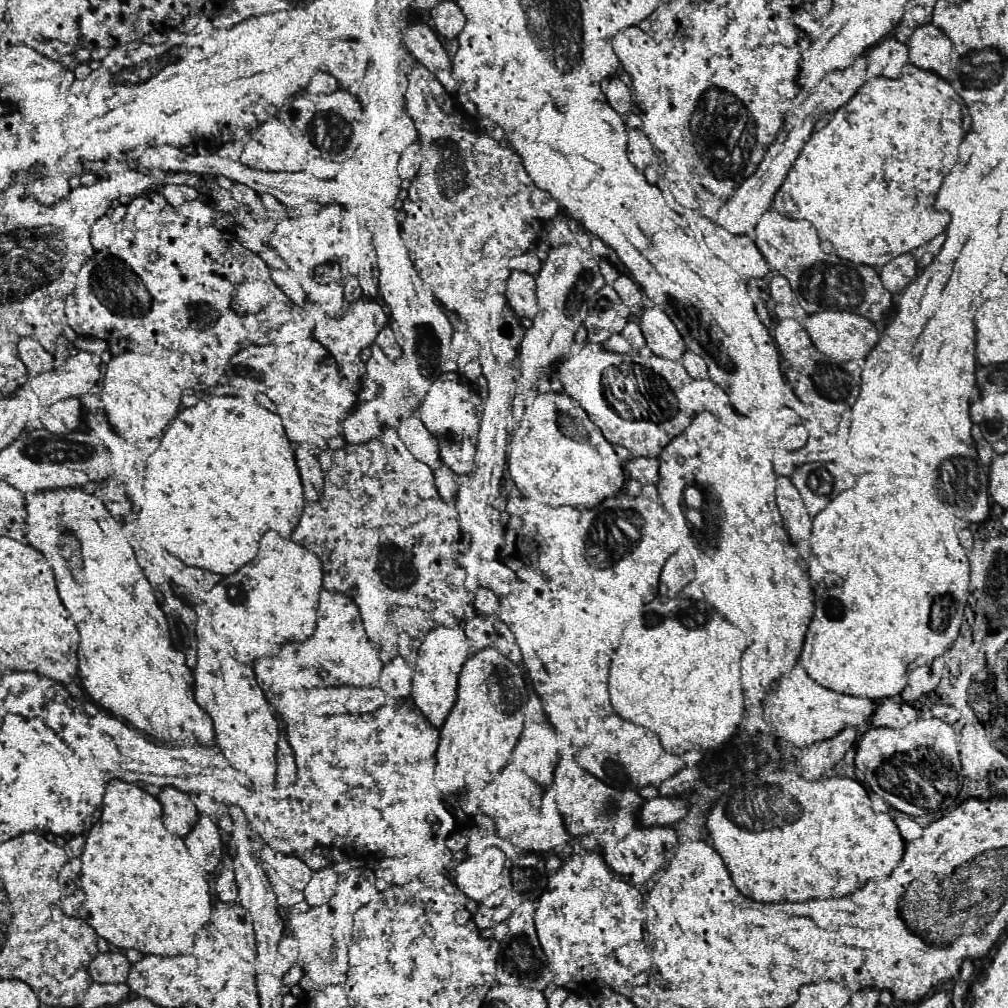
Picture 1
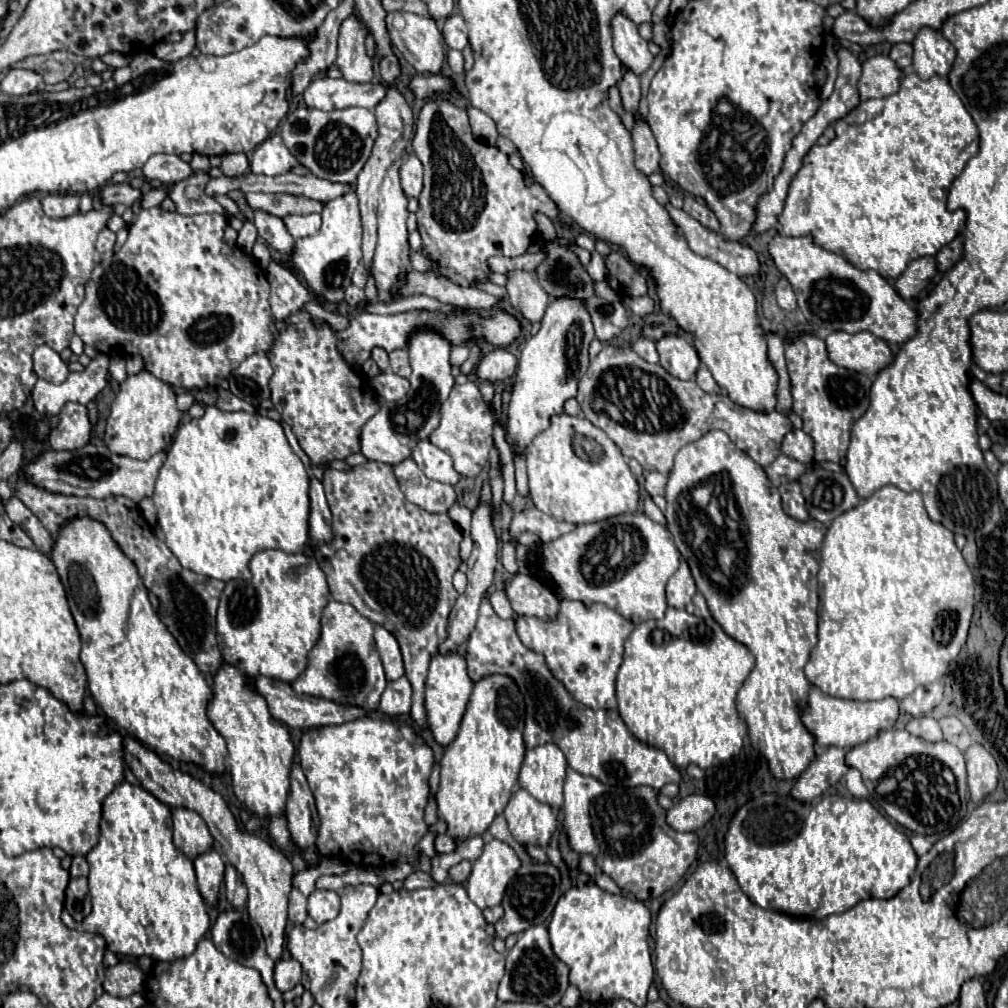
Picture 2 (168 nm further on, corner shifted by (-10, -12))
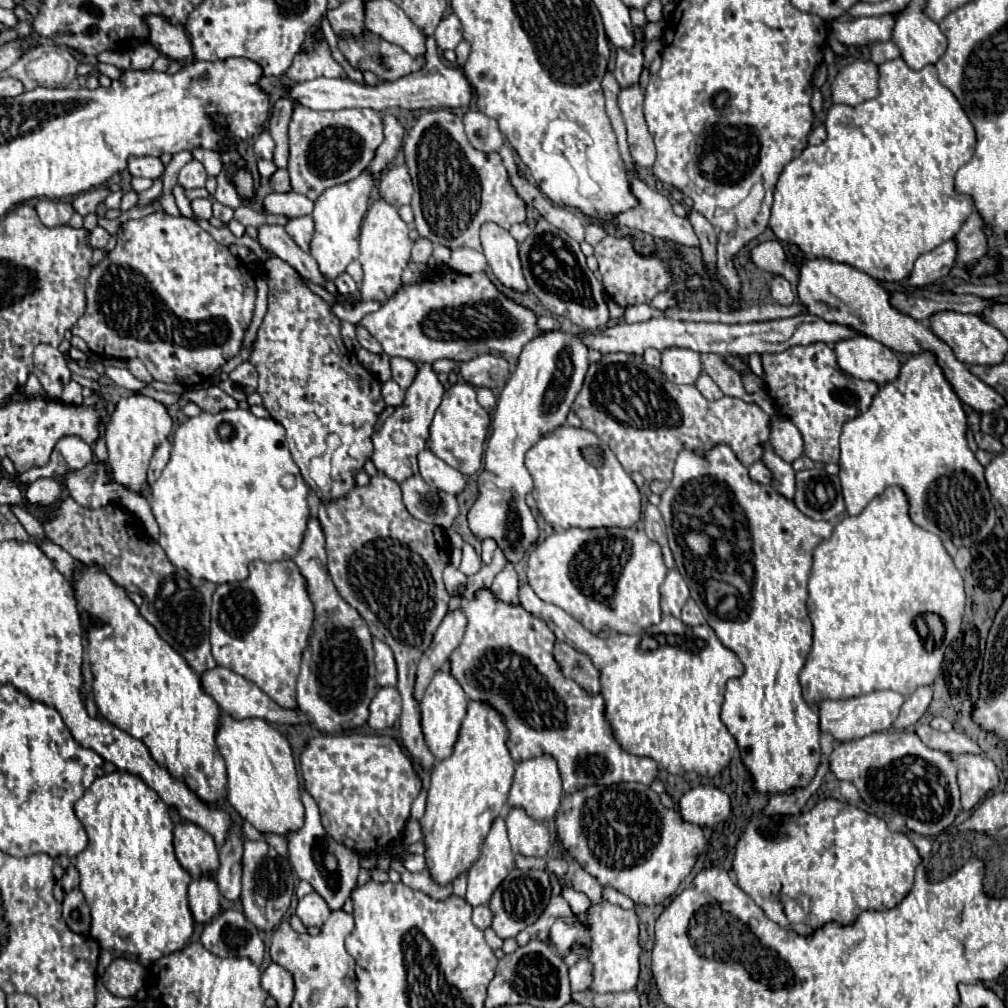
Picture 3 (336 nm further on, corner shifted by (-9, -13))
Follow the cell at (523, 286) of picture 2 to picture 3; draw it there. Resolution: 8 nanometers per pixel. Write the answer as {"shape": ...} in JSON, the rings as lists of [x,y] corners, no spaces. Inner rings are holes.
{"shape":[[[483,223],[481,247],[489,267],[505,287],[511,287],[515,291],[527,291],[527,283],[521,273],[517,241],[509,235],[507,229],[499,227],[497,223]]]}

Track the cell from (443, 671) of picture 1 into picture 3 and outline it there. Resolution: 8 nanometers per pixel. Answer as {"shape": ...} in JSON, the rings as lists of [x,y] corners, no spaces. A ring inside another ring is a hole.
{"shape":[[[437,671],[435,677],[433,677],[433,681],[429,683],[429,687],[425,691],[423,701],[421,701],[421,727],[423,727],[423,737],[425,737],[425,743],[427,743],[429,751],[437,759],[447,759],[451,755],[453,745],[455,745],[457,735],[459,735],[461,721],[465,717],[465,711],[467,711],[465,691],[451,677],[451,673]]]}

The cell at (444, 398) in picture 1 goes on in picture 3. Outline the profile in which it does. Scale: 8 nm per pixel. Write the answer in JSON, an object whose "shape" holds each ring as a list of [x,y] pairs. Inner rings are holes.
{"shape":[[[459,381],[445,391],[439,411],[435,411],[433,423],[429,427],[427,447],[447,465],[459,469],[463,475],[473,475],[481,467],[483,443],[489,431],[489,423],[491,423],[489,413],[477,403],[475,387],[471,387],[465,381]]]}

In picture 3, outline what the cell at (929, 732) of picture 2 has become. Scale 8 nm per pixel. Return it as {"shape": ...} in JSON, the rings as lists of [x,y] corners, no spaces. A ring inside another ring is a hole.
{"shape":[[[919,725],[915,733],[927,747],[943,751],[943,753],[951,753],[951,755],[963,755],[963,753],[981,755],[983,753],[975,741],[971,741],[969,737],[965,737],[963,733],[955,729],[951,729],[949,733],[941,733],[941,731],[931,729],[929,725]]]}

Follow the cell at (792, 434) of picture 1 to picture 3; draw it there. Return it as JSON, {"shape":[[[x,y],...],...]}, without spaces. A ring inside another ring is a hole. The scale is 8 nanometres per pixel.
{"shape":[[[773,415],[769,427],[771,427],[769,445],[783,461],[793,463],[797,457],[803,455],[803,437],[789,419]]]}

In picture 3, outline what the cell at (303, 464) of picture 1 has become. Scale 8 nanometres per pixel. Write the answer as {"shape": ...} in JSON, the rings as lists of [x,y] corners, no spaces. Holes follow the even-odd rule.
{"shape":[[[317,519],[307,525],[305,539],[295,565],[307,583],[307,593],[315,605],[315,621],[309,635],[309,647],[303,655],[301,675],[297,679],[297,705],[307,715],[313,729],[335,735],[345,729],[361,727],[369,717],[369,703],[377,693],[371,633],[365,619],[337,593],[327,573],[325,535]]]}

